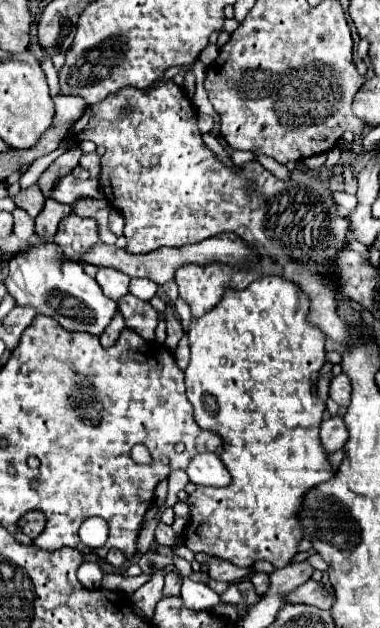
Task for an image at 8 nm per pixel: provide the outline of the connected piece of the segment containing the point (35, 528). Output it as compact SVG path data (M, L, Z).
M30 511L30 513L26 513L16 525L18 525L18 529L20 529L22 533L26 533L30 539L36 539L36 537L42 533L44 525L46 525L46 517L44 517L42 511Z

